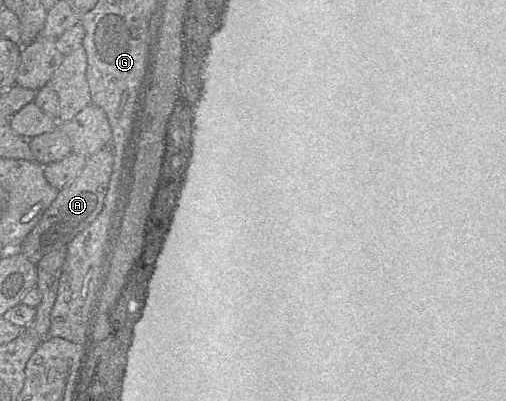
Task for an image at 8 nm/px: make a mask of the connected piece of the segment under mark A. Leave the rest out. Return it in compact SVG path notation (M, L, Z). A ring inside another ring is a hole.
M107 147L85 158L85 165L81 172L70 184L59 190L54 201L18 248L18 252L35 265L46 254L67 246L76 235L98 216L103 208L113 172L113 153Z

